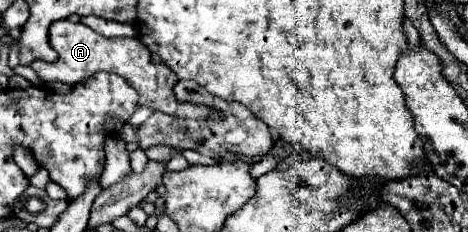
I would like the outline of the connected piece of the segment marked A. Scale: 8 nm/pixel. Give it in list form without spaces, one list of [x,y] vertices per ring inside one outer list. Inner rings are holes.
[[[57,21],[51,27],[51,45],[59,53],[57,63],[45,63],[37,65],[37,61],[31,65],[33,71],[45,81],[59,81],[77,85],[87,79],[91,79],[99,71],[121,75],[137,93],[139,93],[139,105],[147,105],[153,111],[161,111],[167,115],[175,115],[181,119],[221,119],[221,111],[205,107],[205,105],[193,105],[193,103],[181,103],[175,99],[173,87],[177,83],[177,75],[165,65],[165,63],[153,63],[151,51],[137,39],[137,37],[119,37],[109,39],[95,33],[91,27],[83,23],[71,23],[71,21]]]

